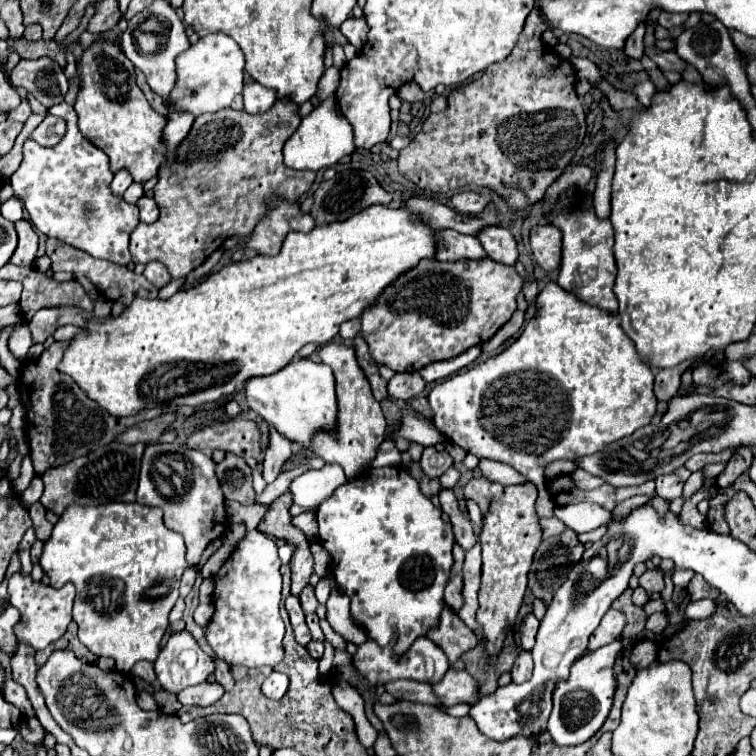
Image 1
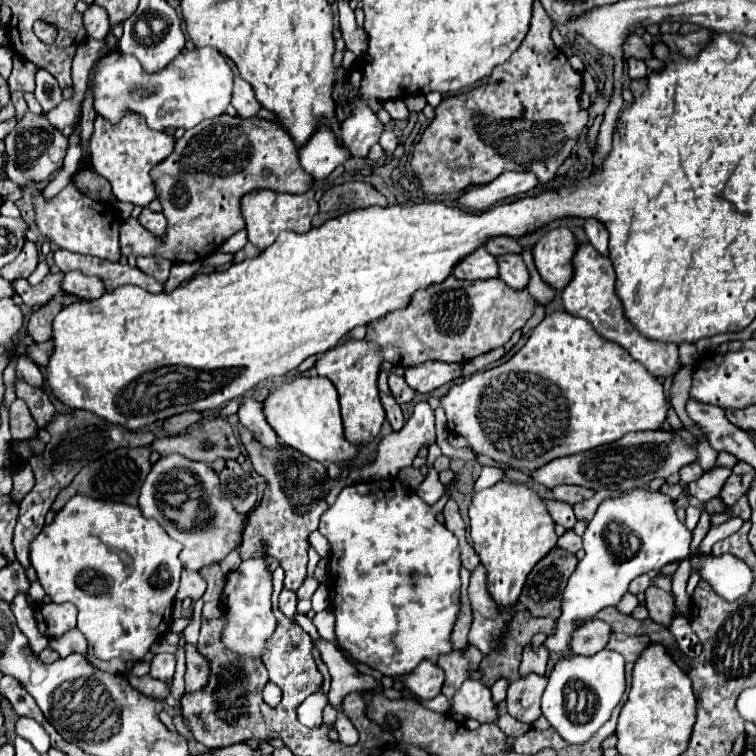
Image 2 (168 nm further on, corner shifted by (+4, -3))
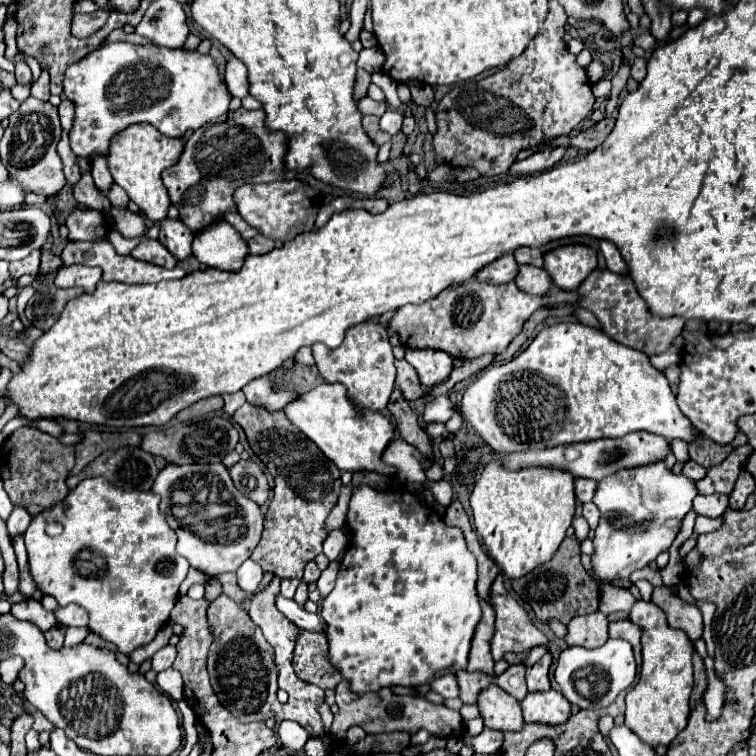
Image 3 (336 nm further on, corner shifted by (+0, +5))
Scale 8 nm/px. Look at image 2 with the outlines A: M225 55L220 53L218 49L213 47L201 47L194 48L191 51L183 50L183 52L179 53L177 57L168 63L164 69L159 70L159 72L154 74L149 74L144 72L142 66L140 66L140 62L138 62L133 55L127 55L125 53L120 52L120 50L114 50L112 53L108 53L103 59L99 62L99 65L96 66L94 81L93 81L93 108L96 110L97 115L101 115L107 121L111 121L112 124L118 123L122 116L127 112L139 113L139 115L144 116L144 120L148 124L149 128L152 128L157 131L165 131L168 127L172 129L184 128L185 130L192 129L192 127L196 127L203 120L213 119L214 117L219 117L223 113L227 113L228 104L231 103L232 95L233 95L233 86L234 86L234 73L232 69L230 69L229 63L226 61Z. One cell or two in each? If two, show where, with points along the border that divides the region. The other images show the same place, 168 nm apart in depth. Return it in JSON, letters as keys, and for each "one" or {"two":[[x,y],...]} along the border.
{"A":"one"}

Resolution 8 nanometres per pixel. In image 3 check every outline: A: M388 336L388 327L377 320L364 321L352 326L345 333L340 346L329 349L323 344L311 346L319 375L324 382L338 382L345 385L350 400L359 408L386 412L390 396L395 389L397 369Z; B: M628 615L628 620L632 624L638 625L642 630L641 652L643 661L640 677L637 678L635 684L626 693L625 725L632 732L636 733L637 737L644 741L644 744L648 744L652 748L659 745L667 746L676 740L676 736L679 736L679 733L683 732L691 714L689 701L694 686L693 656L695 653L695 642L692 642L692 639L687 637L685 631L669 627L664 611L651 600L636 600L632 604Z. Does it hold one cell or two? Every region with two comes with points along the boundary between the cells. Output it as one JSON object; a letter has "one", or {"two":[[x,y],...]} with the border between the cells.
{"A":"one","B":"one"}

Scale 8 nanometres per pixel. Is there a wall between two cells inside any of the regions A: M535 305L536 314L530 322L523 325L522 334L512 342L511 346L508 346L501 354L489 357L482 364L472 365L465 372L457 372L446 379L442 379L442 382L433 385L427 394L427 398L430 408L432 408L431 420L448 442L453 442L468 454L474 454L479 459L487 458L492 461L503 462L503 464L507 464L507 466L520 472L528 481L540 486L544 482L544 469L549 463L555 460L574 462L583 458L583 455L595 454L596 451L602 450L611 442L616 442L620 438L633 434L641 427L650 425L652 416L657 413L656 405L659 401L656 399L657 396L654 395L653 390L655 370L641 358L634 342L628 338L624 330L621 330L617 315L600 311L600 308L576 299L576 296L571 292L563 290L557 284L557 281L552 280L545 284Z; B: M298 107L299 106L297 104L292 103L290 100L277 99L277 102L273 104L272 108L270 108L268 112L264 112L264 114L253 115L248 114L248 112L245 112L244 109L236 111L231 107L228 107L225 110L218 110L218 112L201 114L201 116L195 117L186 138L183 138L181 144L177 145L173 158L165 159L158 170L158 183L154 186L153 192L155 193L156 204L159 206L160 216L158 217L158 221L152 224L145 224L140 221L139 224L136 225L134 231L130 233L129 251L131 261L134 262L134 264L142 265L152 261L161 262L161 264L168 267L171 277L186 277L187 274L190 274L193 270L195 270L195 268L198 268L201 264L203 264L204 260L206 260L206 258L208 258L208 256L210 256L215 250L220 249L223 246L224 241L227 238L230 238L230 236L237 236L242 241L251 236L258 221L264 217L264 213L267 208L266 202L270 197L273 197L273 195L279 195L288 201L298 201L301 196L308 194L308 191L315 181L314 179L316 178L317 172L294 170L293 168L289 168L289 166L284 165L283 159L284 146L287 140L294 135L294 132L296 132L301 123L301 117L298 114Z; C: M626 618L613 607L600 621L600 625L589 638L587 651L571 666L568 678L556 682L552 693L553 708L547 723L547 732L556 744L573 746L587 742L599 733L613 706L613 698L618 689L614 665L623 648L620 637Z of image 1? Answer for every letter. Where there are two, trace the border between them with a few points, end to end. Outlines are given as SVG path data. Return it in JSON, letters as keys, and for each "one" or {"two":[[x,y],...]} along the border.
{"A":"one","B":"one","C":{"two":[[618,639],[595,650],[587,651]]}}

